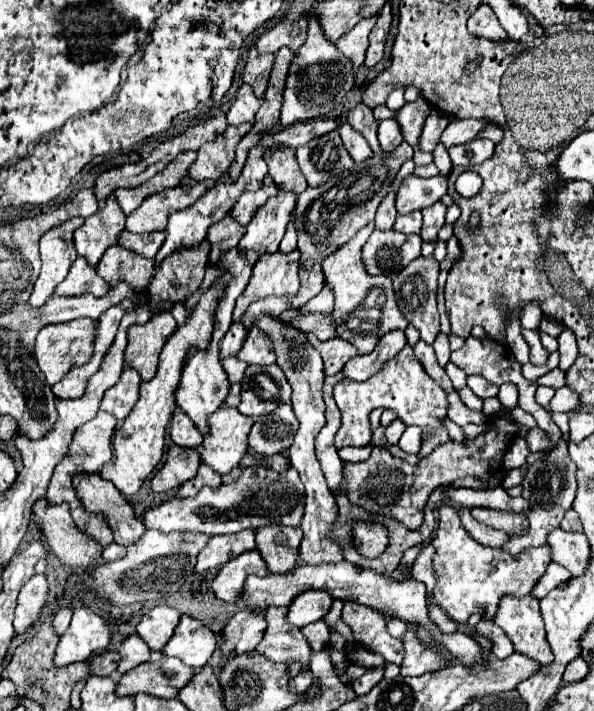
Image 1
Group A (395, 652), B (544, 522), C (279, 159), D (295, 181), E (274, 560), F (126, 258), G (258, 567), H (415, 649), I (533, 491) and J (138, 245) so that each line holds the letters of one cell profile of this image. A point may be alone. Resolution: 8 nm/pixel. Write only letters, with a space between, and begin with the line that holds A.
A
B I
C D
E
F
G
H
J

